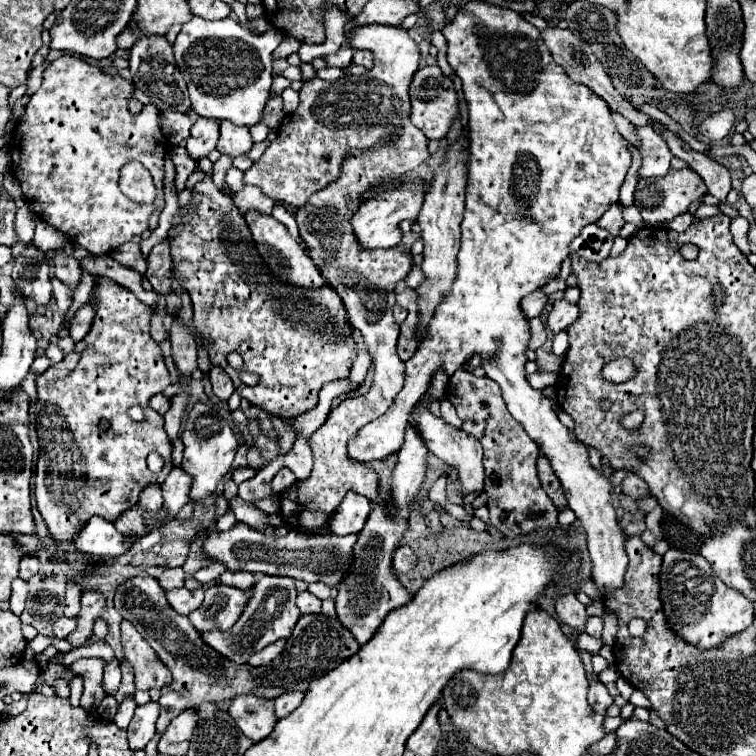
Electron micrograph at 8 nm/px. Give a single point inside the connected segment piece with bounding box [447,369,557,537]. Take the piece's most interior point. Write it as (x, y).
(517, 502)

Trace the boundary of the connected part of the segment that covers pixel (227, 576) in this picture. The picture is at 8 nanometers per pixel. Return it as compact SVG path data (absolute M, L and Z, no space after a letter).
M225 571L221 577L223 585L231 585L237 589L251 589L255 585L255 577L249 571Z

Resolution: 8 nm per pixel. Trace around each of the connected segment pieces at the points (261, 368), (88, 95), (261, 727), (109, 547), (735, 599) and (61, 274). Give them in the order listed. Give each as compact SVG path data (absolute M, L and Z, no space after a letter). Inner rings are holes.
M209 175L195 185L191 201L199 203L199 211L187 217L183 223L179 223L179 217L175 217L173 227L169 231L173 237L171 243L173 275L191 295L193 307L201 307L195 309L193 325L201 333L201 343L203 349L209 353L211 365L223 367L233 379L235 387L241 391L241 395L267 413L291 419L313 409L317 405L319 389L327 381L347 377L357 357L341 297L331 287L321 289L321 293L297 293L297 289L293 287L277 285L277 281L269 277L269 271L265 269L265 263L261 261L253 245L243 215L235 207L233 199L213 185ZM231 351L237 351L243 357L245 371L251 371L259 377L257 385L253 387L245 385L239 377L241 371L227 365L227 353Z
M59 57L47 65L43 71L43 85L31 95L25 115L17 121L13 137L7 145L13 159L13 173L21 183L21 191L33 211L65 233L71 243L85 247L93 255L109 253L119 245L141 235L149 227L149 217L157 207L165 205L165 155L171 151L171 143L161 131L159 111L153 103L143 105L141 113L129 111L129 101L133 99L135 85L119 75L109 75L101 67L93 67L79 57ZM139 161L153 173L157 199L151 205L141 205L127 199L119 191L119 169L129 163Z
M241 695L231 701L227 711L235 719L237 727L245 733L245 737L249 737L255 743L269 737L277 725L273 701L269 699Z
M91 517L77 533L75 547L81 553L119 557L129 551L129 541L113 527L113 523L105 521L103 517Z
M669 549L663 555L659 587L663 613L667 617L669 629L685 643L695 645L699 651L707 651L721 645L727 637L737 631L743 631L755 619L753 603L735 589L729 589L711 571L711 565L697 553Z
M57 255L53 259L53 263L55 263L55 277L59 281L63 281L71 291L77 291L77 287L81 283L81 275L83 275L81 263L67 255Z

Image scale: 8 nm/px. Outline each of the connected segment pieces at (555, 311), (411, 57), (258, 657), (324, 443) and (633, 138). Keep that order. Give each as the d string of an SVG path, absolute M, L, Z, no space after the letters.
M559 299L559 301L553 303L553 307L551 307L549 315L547 315L545 325L547 325L549 331L559 333L567 325L571 325L575 319L577 319L577 305L571 305L565 299Z
M365 25L365 27L353 27L353 31L347 33L347 45L355 49L369 49L375 55L375 67L365 75L347 75L343 79L337 79L335 83L323 81L323 79L311 79L303 83L303 89L299 91L299 107L285 115L281 121L281 127L277 129L277 139L271 141L267 151L261 155L259 161L251 165L251 169L245 171L245 183L259 187L265 195L269 195L273 201L283 203L287 207L301 209L309 203L309 197L321 189L325 189L331 181L337 181L341 175L343 161L349 157L351 151L367 151L373 149L375 143L381 141L393 141L397 133L403 127L403 121L411 115L411 101L409 101L409 85L413 81L413 75L419 69L419 47L409 37L409 33L401 27L389 27L389 25Z
M279 639L279 641L275 641L273 645L267 645L265 649L257 651L257 653L249 659L249 663L251 663L251 665L255 665L255 667L271 663L271 661L273 661L281 651L283 651L283 645L285 645L285 639Z
M323 425L313 437L311 437L311 449L313 449L313 471L307 479L293 483L287 487L281 495L281 519L289 529L301 531L303 535L321 535L323 529L329 525L333 513L339 509L345 493L349 489L365 495L365 497L377 497L379 495L379 475L373 467L369 467L363 461L351 459L347 453L347 443L351 439L349 433L355 433L355 427L351 431L349 425Z
M611 111L611 117L613 117L613 123L615 123L617 131L619 131L627 141L631 141L633 145L639 145L639 143L637 143L637 135L635 135L635 127L633 127L623 115L619 115L619 113L615 113L615 111Z

